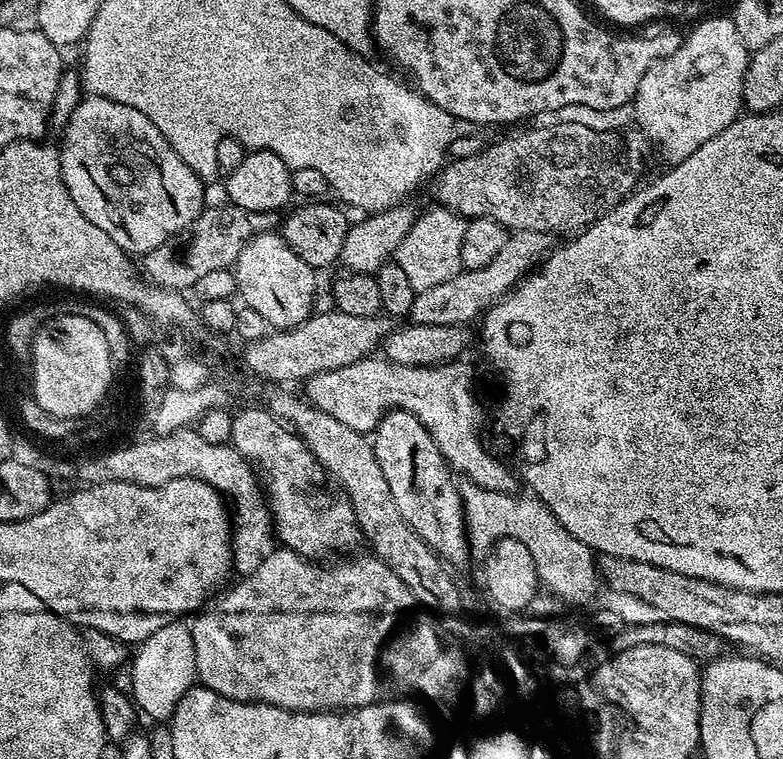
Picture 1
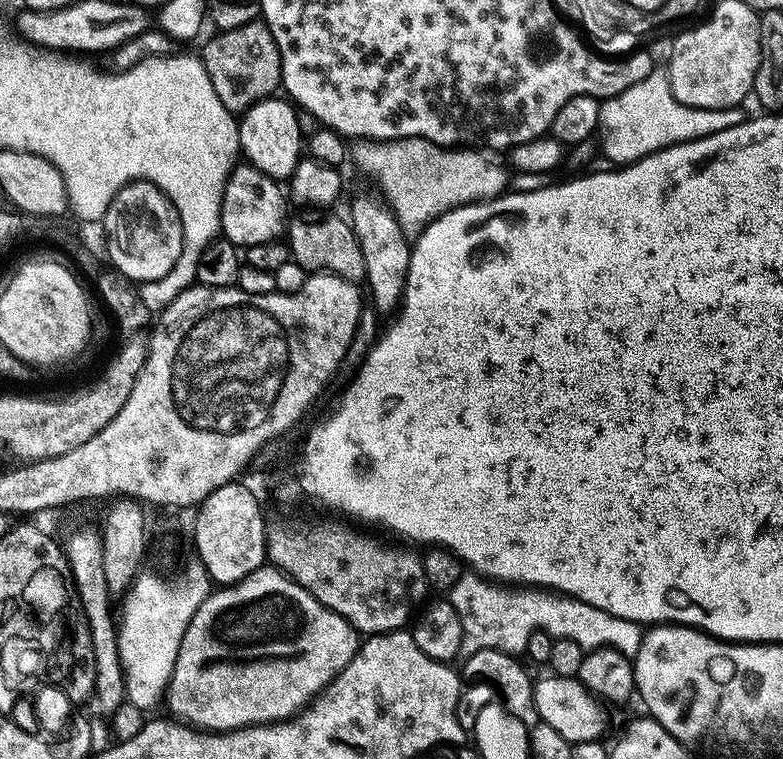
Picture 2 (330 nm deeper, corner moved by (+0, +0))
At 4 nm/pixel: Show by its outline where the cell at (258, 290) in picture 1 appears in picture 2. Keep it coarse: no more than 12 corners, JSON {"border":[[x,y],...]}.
{"border":[[237,163],[222,194],[220,231],[241,249],[281,239],[285,189]]}

